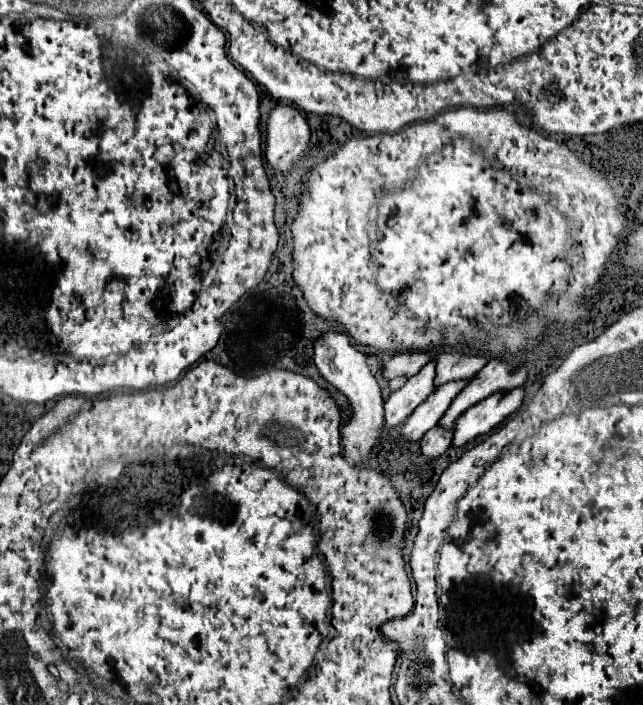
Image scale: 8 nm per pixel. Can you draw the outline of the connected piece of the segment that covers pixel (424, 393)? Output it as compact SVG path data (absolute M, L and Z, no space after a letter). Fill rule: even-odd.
M430 361L420 369L420 373L412 375L402 389L390 395L390 399L384 403L384 421L388 427L402 425L410 413L424 403L424 399L434 391L434 377L436 363Z

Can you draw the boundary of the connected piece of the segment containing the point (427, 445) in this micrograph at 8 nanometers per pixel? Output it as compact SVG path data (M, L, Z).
M440 425L430 429L426 433L426 437L420 441L422 457L418 459L418 463L424 463L424 461L440 457L452 445L452 437L454 437L454 429L444 429Z

